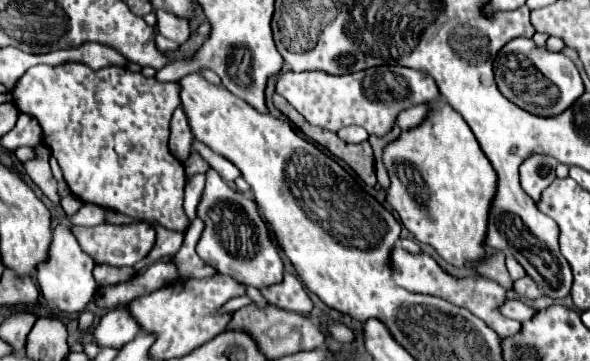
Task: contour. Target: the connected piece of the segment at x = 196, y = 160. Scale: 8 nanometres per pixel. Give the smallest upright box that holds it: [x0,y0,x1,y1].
[184,152,210,178]

